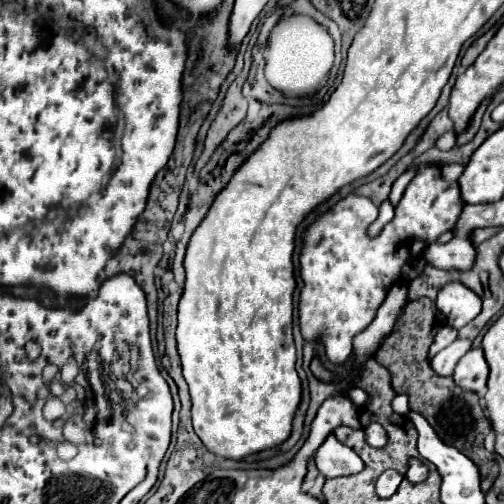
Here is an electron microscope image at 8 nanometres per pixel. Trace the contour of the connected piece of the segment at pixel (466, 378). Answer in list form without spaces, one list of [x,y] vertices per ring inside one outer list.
[[[476,347],[476,349],[470,349],[466,355],[462,355],[452,377],[456,385],[468,391],[474,391],[482,397],[486,393],[486,379],[488,379],[488,363],[484,359],[482,349]]]

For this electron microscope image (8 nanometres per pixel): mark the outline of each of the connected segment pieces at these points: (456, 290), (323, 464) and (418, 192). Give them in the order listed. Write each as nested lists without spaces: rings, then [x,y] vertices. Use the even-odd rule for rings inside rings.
[[[450,281],[438,291],[436,305],[438,305],[438,309],[446,311],[448,323],[452,327],[460,329],[480,313],[482,299],[466,285],[462,285],[458,281]]]
[[[328,435],[326,441],[318,447],[314,461],[322,477],[342,477],[354,475],[364,469],[362,459],[349,447],[342,445],[334,435]]]
[[[460,163],[420,165],[396,207],[394,219],[384,225],[378,237],[366,233],[378,217],[376,205],[354,193],[346,195],[334,209],[308,227],[300,255],[304,281],[300,295],[300,329],[304,339],[320,339],[324,343],[326,357],[332,363],[348,361],[352,355],[352,339],[372,323],[392,281],[400,279],[402,265],[422,255],[422,249],[434,243],[442,233],[454,231],[464,207],[458,185],[462,171],[464,165]]]

